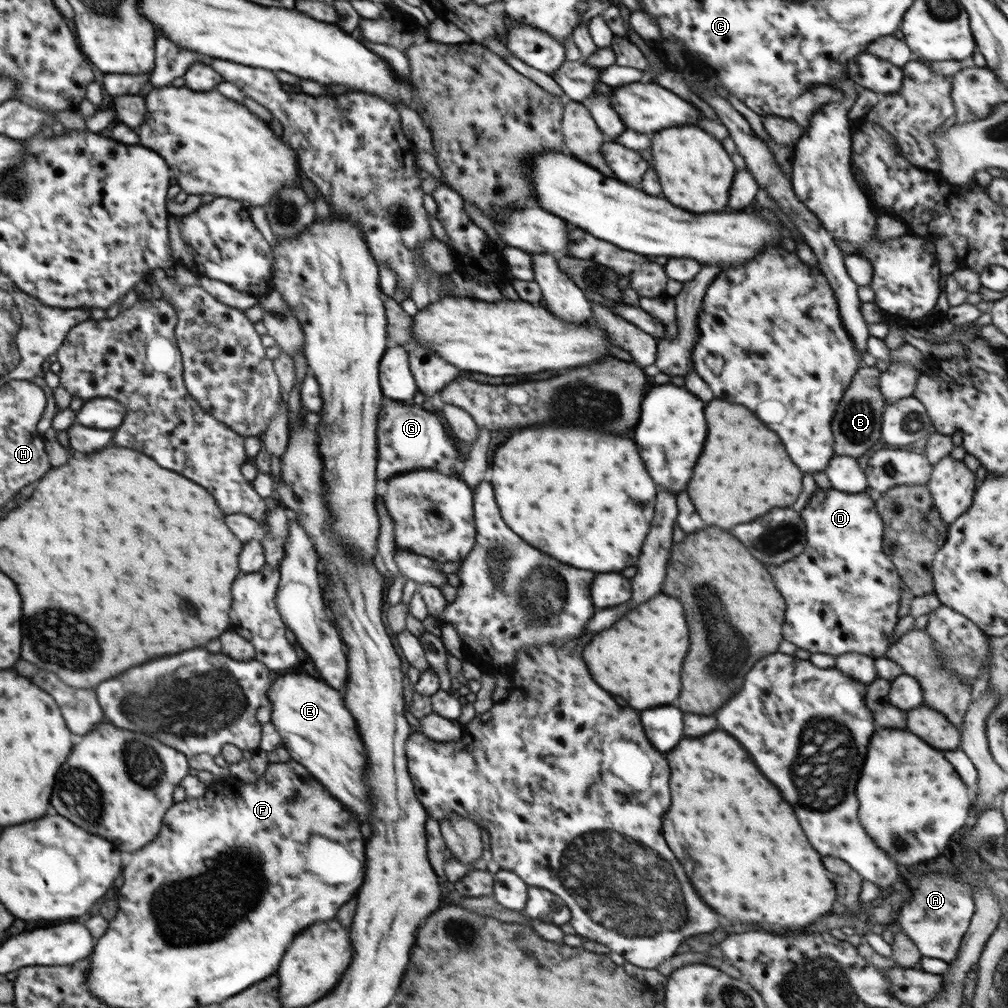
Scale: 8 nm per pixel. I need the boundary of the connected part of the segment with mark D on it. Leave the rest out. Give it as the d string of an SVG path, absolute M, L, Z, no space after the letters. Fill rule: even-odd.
M816 486L800 515L806 529L806 550L782 566L768 566L786 602L783 639L811 654L822 652L837 657L856 652L875 659L884 657L899 623L902 580L883 551L883 522L875 507L875 497L865 491L848 494Z

